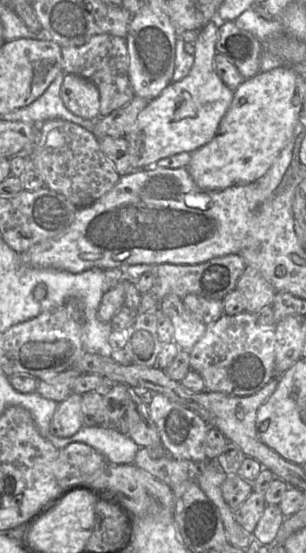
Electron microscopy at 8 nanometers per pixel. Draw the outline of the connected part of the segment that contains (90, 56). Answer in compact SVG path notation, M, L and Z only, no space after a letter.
M98 34L85 44L61 47L63 71L92 81L100 94L100 116L106 116L126 105L134 96L128 75L128 54L125 38L111 34Z

